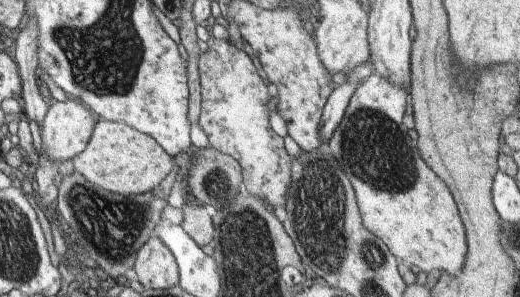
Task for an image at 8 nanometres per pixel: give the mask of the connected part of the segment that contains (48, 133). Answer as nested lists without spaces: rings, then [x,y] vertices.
[[[67,99],[64,102],[56,102],[51,105],[44,117],[44,124],[41,128],[42,149],[40,155],[45,156],[52,162],[62,163],[67,159],[73,159],[78,153],[81,153],[88,144],[92,136],[95,124],[99,122],[100,117],[89,106],[81,100]]]

